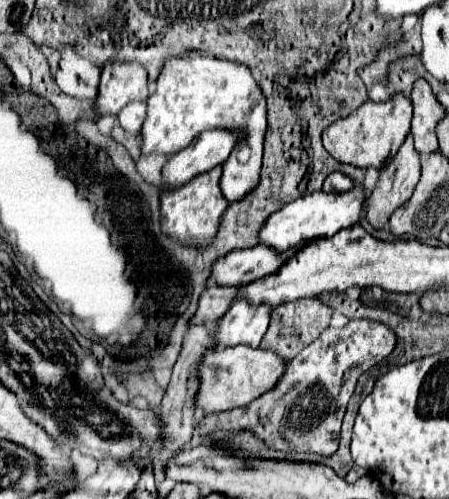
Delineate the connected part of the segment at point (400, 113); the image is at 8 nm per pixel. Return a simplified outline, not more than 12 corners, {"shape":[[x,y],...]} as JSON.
{"shape":[[411,99],[365,101],[323,131],[341,163],[383,167],[411,127]]}

